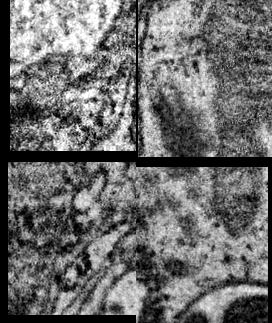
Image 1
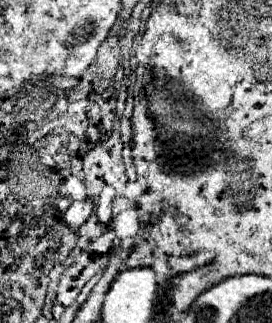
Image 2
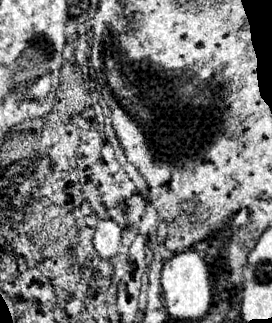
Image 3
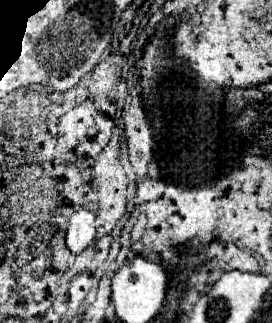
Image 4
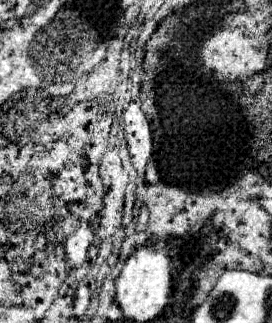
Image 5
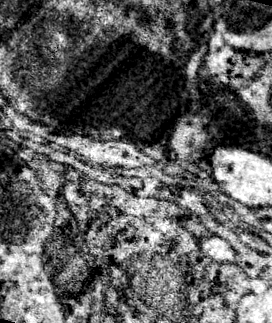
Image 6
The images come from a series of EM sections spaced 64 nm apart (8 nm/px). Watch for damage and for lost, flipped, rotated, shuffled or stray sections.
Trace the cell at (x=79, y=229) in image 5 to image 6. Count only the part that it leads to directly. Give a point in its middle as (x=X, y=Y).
(x=216, y=248)

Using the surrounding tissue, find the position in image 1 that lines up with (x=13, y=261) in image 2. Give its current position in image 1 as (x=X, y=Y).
(x=20, y=252)

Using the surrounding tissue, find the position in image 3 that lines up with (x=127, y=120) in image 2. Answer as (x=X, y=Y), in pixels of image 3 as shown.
(x=112, y=127)

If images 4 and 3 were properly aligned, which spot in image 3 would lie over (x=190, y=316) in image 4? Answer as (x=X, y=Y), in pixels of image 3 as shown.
(x=246, y=283)

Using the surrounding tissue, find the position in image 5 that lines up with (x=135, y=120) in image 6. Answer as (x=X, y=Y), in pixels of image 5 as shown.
(x=176, y=150)

